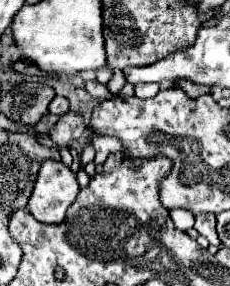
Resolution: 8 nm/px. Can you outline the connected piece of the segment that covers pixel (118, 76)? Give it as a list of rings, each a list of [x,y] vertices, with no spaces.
[[[114,69],[114,73],[112,73],[112,79],[106,83],[106,87],[114,93],[114,95],[118,95],[118,91],[124,87],[124,83],[126,83],[126,77],[124,77],[124,73],[120,71],[120,69]]]

